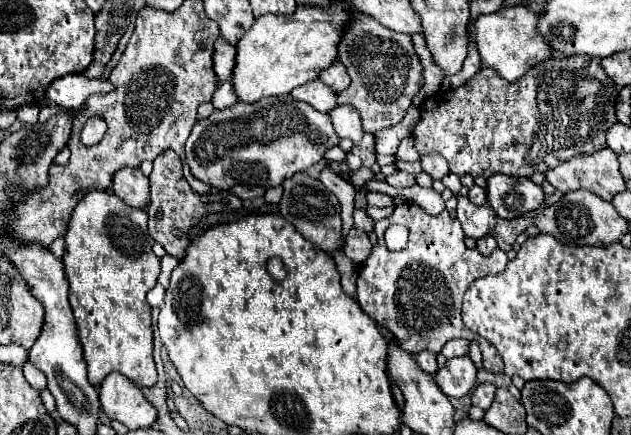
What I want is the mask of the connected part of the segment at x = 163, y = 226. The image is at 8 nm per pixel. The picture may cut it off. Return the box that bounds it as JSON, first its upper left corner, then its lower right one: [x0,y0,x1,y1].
[147,150,241,258]

